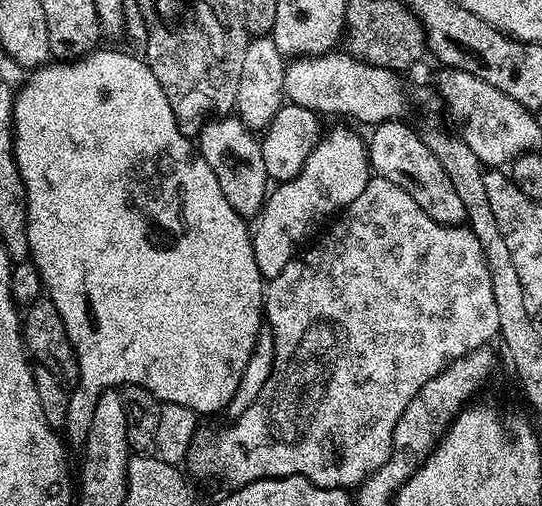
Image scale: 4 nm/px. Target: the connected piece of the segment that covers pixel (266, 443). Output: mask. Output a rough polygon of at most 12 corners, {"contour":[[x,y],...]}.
{"contour":[[379,177],[264,289],[189,476],[355,489],[499,332],[468,225]]}

